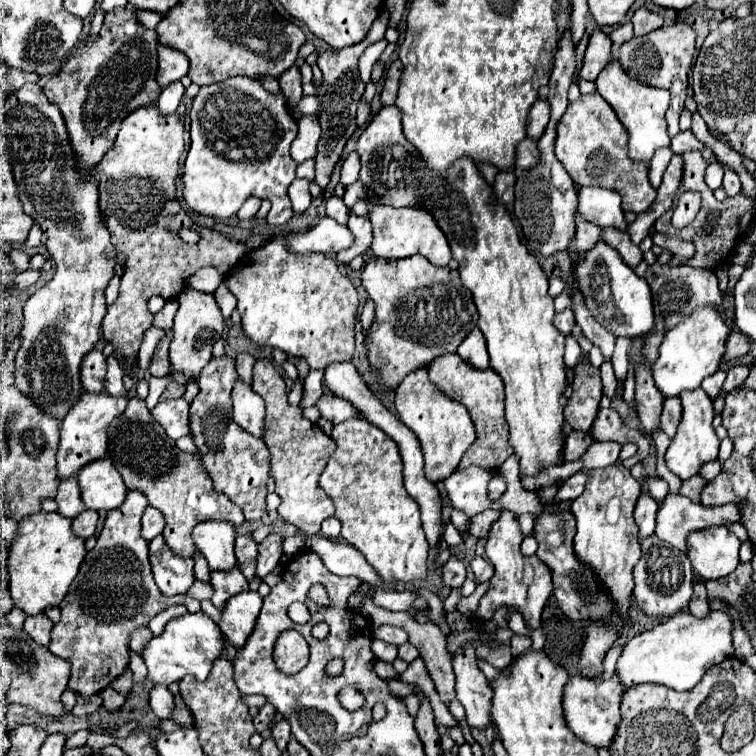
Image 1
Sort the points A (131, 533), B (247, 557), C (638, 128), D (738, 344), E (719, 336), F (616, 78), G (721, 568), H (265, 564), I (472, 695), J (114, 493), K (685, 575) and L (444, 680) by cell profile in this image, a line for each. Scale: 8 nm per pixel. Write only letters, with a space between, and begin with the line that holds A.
A
B
C F
D
E
G
H
I
J
K
L

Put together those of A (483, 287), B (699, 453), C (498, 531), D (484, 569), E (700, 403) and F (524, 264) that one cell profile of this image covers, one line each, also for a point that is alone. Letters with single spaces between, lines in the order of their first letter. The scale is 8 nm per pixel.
A F
B E
C
D

